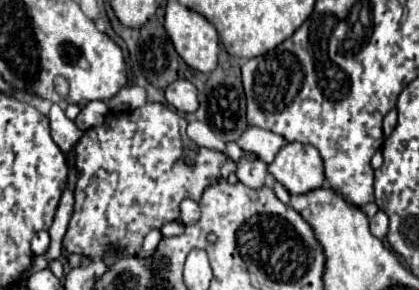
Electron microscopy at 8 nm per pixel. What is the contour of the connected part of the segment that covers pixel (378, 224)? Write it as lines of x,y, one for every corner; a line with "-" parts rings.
378,211
372,219
370,219
370,231
378,237
384,239
386,231
388,231
388,215
384,211

